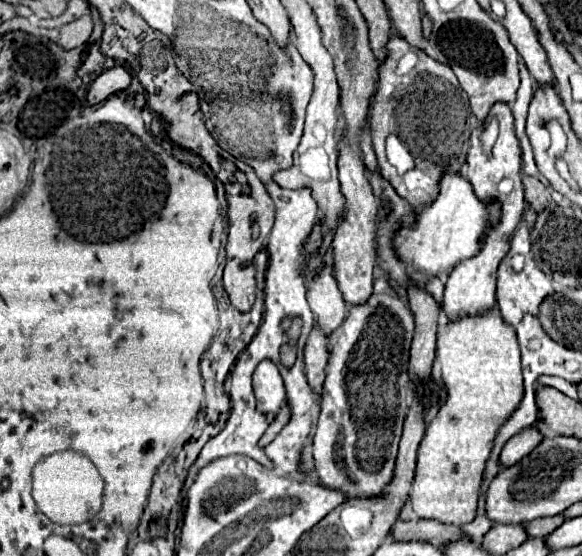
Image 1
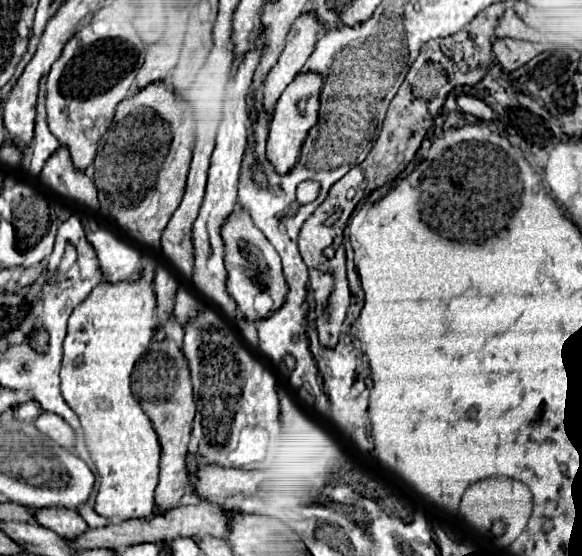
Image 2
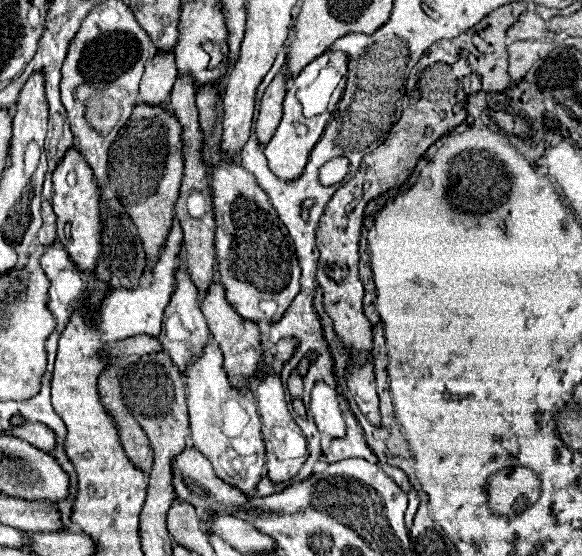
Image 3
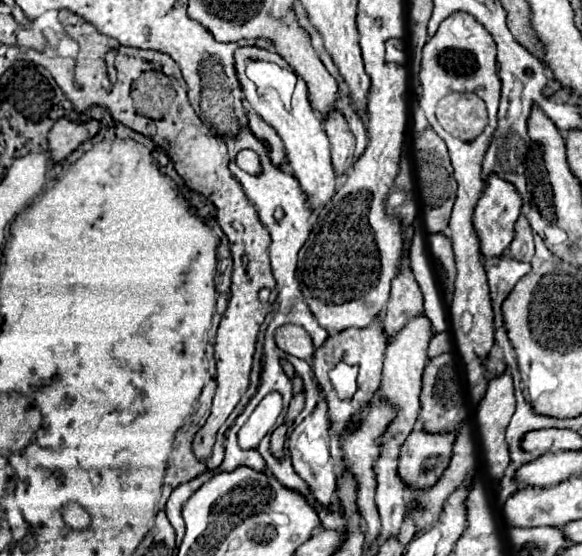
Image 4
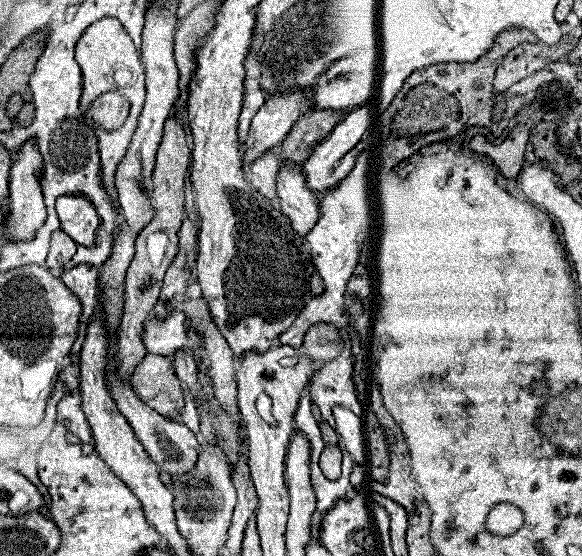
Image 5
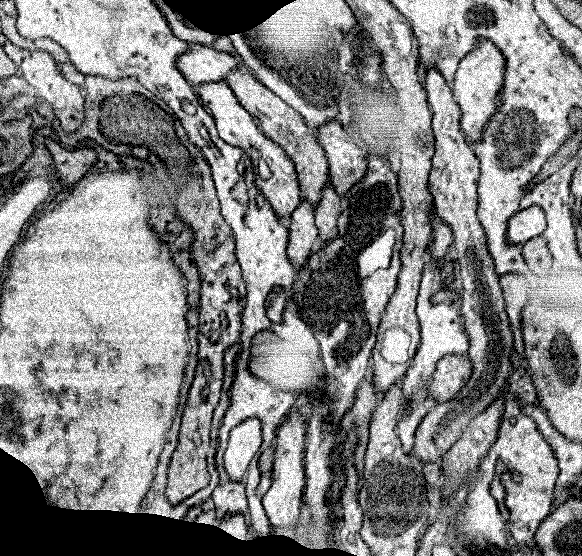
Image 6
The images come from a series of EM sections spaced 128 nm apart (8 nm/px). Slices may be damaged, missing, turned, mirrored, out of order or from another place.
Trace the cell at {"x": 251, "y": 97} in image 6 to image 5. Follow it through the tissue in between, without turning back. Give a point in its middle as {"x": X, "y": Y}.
{"x": 314, "y": 125}

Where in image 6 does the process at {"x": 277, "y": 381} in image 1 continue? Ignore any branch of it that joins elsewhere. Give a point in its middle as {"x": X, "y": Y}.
{"x": 246, "y": 439}

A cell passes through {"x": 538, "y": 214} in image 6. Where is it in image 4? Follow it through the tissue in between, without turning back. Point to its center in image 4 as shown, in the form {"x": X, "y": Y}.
{"x": 500, "y": 207}

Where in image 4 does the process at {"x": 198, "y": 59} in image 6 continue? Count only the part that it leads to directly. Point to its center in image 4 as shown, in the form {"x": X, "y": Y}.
{"x": 308, "y": 149}

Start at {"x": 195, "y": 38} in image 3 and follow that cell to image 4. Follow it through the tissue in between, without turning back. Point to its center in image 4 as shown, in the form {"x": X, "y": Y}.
{"x": 346, "y": 271}

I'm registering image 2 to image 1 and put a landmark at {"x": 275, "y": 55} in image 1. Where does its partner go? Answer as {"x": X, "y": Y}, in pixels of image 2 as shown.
{"x": 301, "y": 62}

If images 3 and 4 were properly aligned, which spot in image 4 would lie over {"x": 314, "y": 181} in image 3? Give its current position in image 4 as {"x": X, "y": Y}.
{"x": 280, "y": 179}

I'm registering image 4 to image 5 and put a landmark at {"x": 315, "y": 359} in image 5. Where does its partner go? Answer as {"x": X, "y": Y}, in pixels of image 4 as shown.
{"x": 292, "y": 356}

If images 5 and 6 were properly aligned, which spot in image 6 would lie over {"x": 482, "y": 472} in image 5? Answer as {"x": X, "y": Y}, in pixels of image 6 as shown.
{"x": 88, "y": 472}

